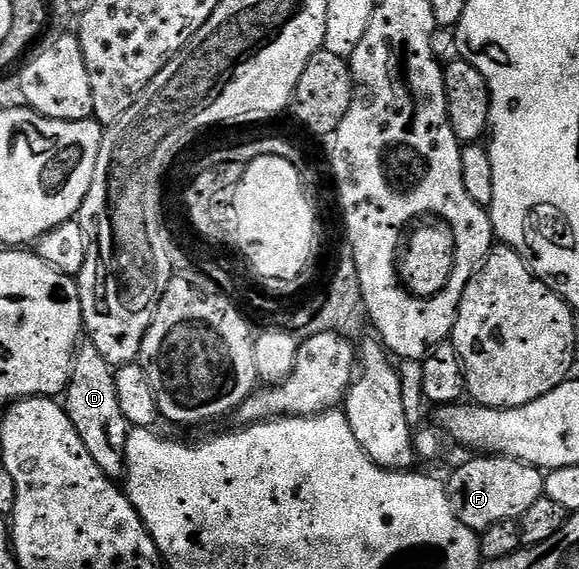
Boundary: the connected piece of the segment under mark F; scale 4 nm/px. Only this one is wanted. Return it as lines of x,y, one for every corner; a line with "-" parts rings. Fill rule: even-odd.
471,456
468,462
463,462
451,474
451,479
446,479
449,504
453,504
453,512
461,524
465,524
471,530
482,532
488,530
493,524
513,522
519,519
537,499
544,497
543,479
544,471
538,466
531,466
528,462
522,462
516,458
504,458
502,456

